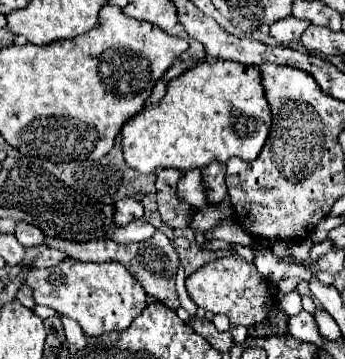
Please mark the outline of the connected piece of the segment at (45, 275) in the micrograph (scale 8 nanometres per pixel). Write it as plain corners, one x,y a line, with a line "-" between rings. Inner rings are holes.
65,259
55,267
31,269
25,283
33,289
33,299
37,305
51,307
73,321
77,321
85,335
103,335
111,331
127,329
133,319
147,305
147,293
139,281
125,271
121,263
83,263
75,259

